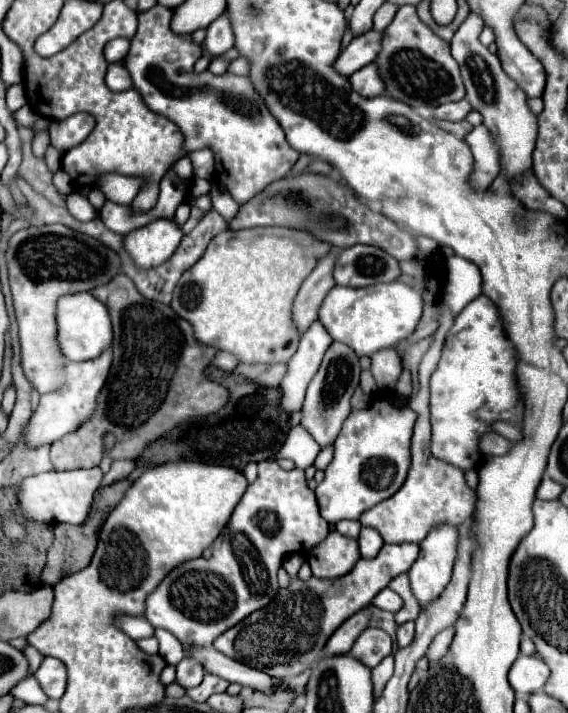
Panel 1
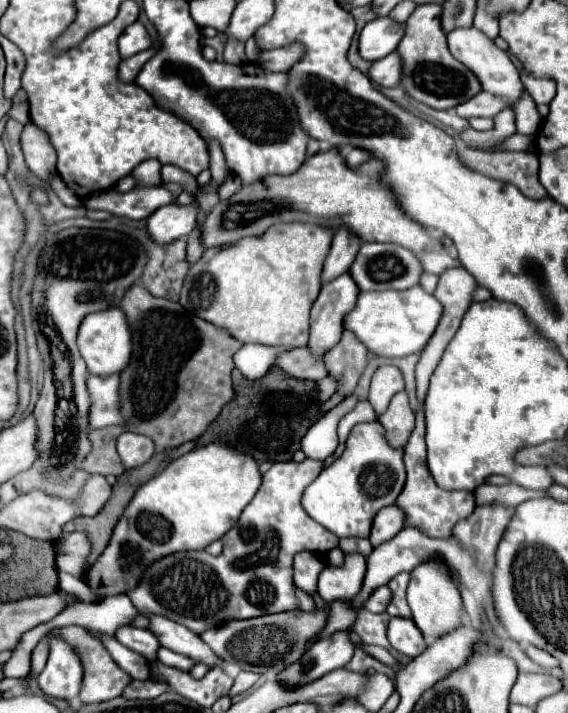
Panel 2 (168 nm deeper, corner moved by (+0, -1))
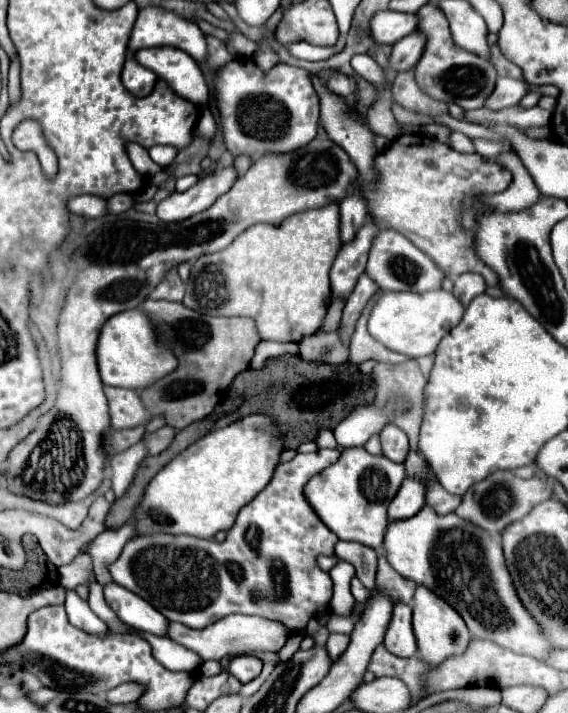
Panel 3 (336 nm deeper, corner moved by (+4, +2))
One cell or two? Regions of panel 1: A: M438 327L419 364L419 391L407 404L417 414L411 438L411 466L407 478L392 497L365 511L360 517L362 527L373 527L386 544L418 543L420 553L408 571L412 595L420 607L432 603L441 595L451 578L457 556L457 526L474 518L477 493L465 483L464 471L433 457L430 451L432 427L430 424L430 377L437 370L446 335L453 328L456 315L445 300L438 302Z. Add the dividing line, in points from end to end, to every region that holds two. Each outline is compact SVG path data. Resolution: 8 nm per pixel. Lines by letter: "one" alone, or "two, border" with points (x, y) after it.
A: two, border (455, 528), (449, 524), (435, 526), (420, 541), (420, 544)

